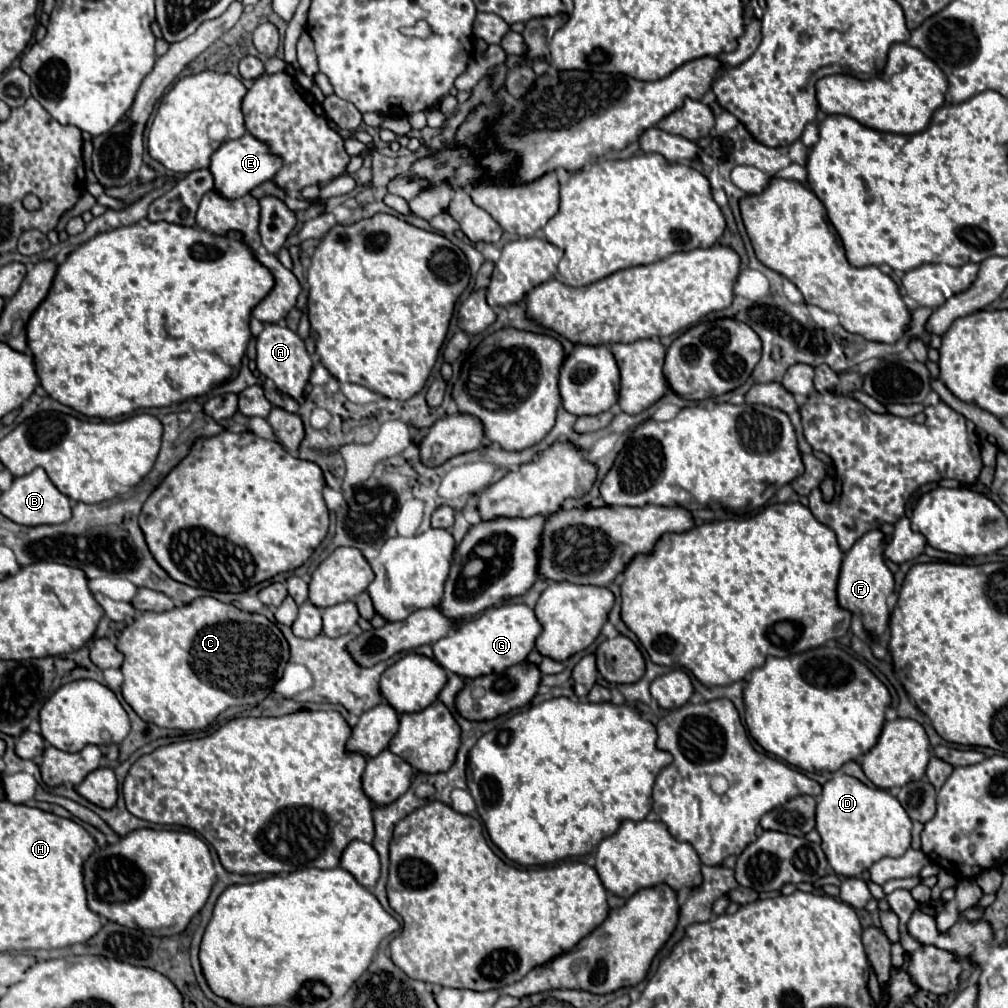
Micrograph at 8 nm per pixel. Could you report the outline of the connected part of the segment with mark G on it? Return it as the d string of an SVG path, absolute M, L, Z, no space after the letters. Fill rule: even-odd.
M505 604L491 608L475 620L465 622L455 634L445 636L433 644L433 658L449 672L461 678L477 678L493 672L503 672L513 664L527 660L541 634L541 624L527 604Z

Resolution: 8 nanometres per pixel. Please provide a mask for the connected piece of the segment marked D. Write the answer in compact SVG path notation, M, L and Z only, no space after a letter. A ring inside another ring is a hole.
M837 774L833 776L825 786L823 794L817 802L817 832L821 834L821 848L829 860L829 866L835 870L837 876L845 878L857 878L863 876L877 860L885 856L903 856L907 848L911 846L911 818L907 816L905 808L899 804L895 796L891 796L887 790L879 788L869 788L861 780L847 776L847 774Z

